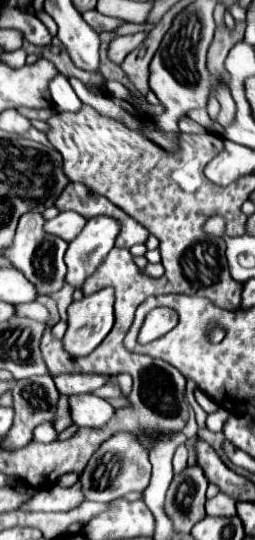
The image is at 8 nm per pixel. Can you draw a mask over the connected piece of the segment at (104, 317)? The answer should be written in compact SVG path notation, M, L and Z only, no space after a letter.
M101 289L69 305L63 349L71 357L89 355L113 327L113 289Z

